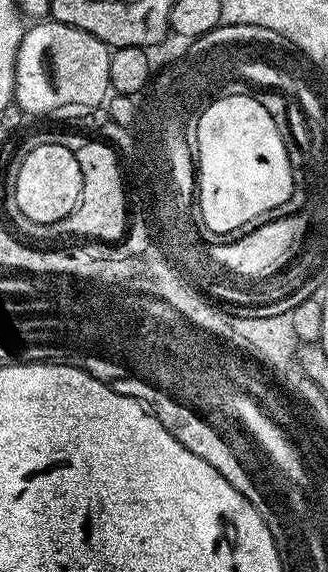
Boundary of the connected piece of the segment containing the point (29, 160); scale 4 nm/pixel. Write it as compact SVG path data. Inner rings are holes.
M57 140L38 142L25 151L20 174L16 179L16 204L36 224L52 224L64 220L75 210L82 191L78 155L62 147Z

